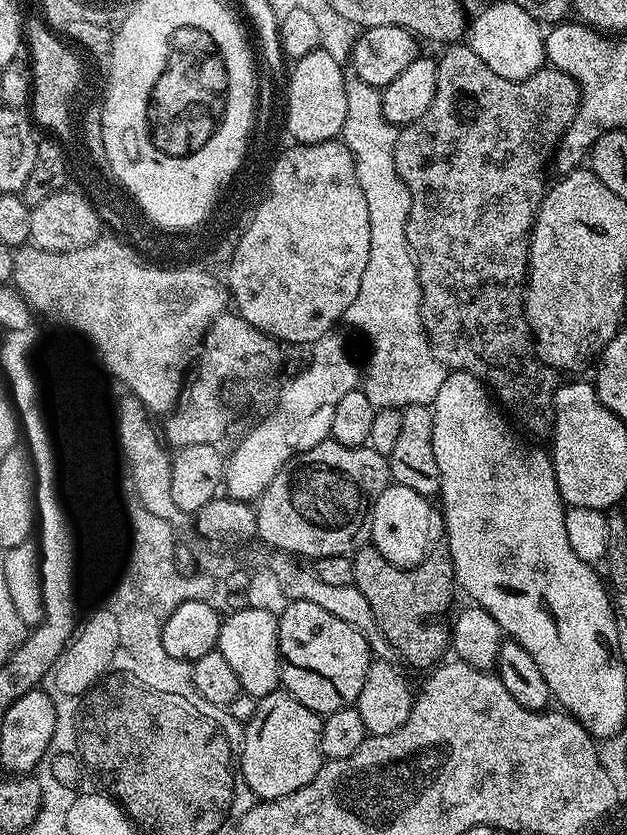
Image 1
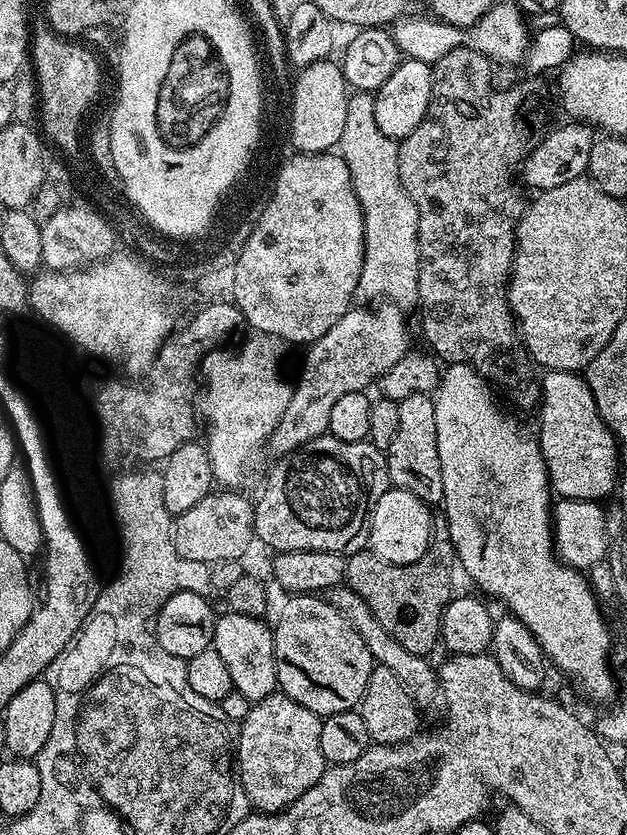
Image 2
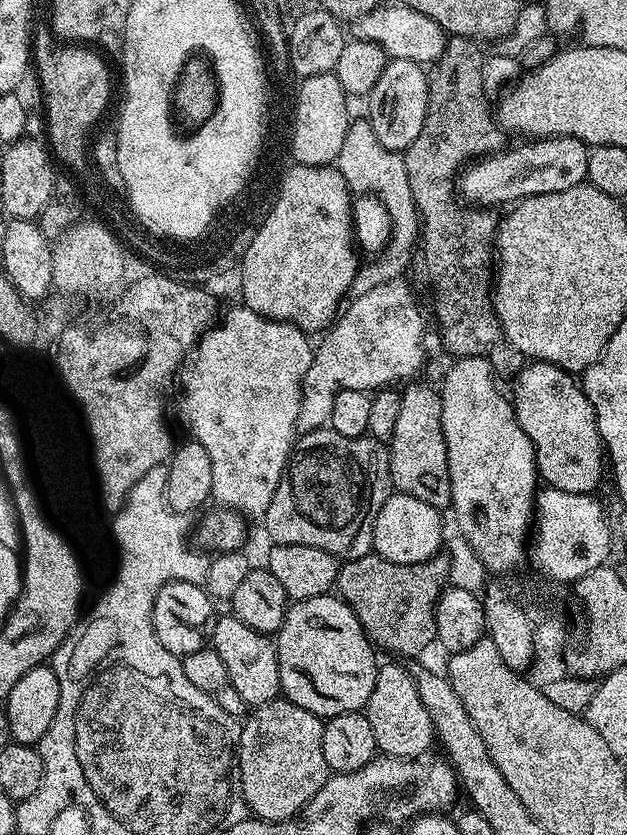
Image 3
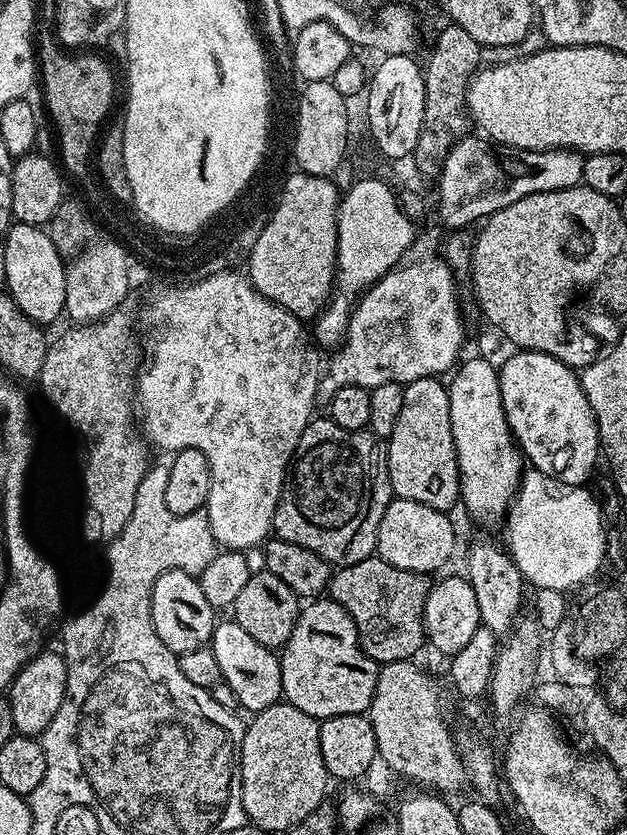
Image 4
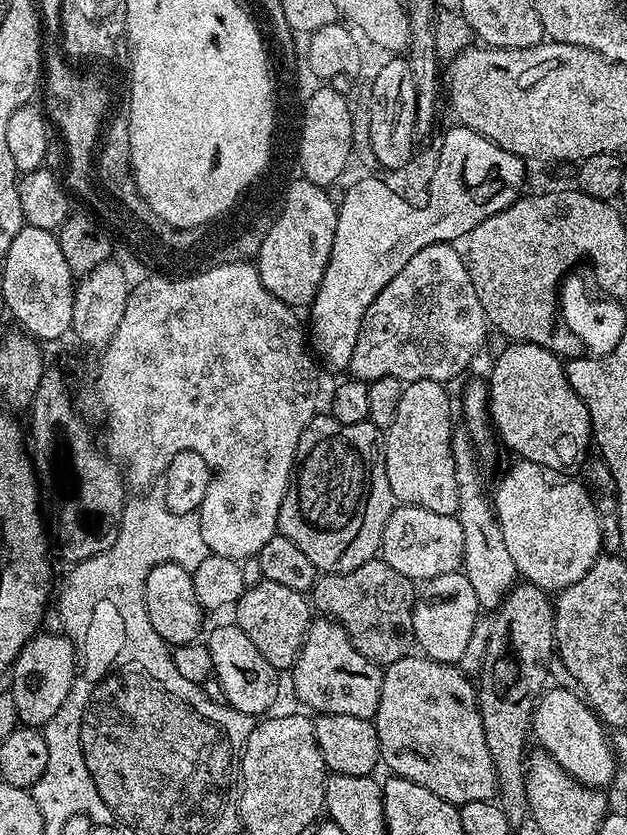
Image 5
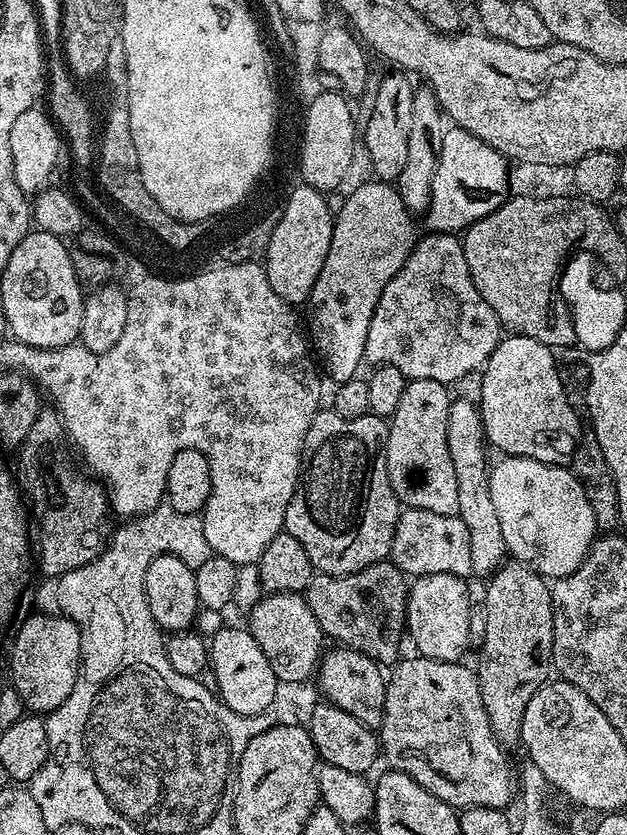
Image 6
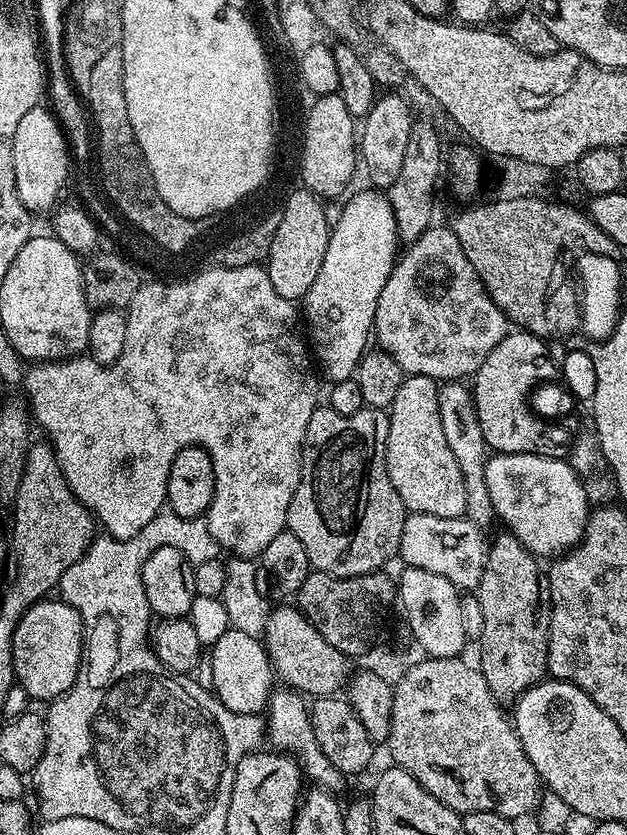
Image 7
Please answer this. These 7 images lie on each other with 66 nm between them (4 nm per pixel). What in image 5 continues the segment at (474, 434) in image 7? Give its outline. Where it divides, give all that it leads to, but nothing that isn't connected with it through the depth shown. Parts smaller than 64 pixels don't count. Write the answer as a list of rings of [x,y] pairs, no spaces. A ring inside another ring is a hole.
[[[456,426],[452,429],[452,453],[454,454],[454,479],[458,481],[458,510],[456,521],[462,526],[462,538],[464,539],[464,563],[462,571],[466,578],[470,578],[470,586],[474,586],[474,594],[478,594],[478,602],[481,609],[495,610],[507,596],[508,592],[518,580],[518,573],[514,561],[510,558],[509,548],[502,538],[502,526],[499,525],[499,518],[496,517],[496,510],[493,508],[493,501],[489,493],[484,493],[484,480],[480,477],[480,468],[476,465],[478,461],[478,449],[468,437],[468,429],[464,426]]]

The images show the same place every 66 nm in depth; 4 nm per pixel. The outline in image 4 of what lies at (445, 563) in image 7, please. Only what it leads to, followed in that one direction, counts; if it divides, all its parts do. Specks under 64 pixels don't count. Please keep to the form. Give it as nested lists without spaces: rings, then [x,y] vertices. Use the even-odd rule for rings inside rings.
[[[394,498],[389,502],[386,514],[382,514],[382,522],[378,526],[376,535],[375,555],[381,560],[390,562],[390,566],[398,566],[402,570],[411,572],[423,572],[433,574],[452,556],[452,551],[456,548],[456,532],[452,529],[453,517],[447,512],[439,512],[430,506],[422,506],[422,502],[410,502]]]

